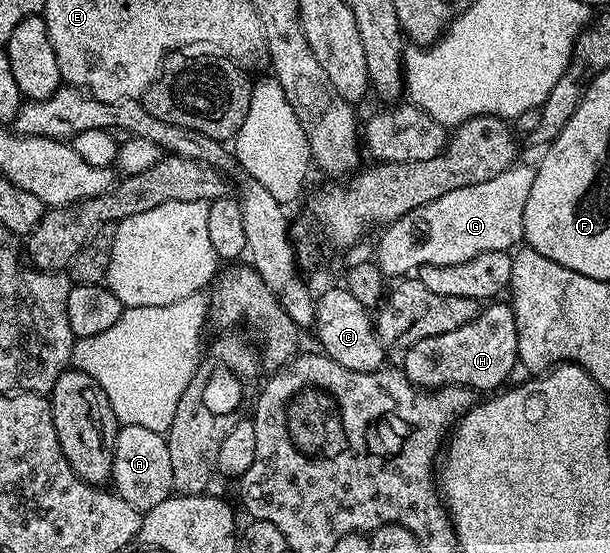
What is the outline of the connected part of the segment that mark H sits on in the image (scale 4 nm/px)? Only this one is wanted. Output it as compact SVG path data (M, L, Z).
M494 300L483 305L478 314L464 328L444 332L444 336L428 336L416 344L405 347L400 363L402 373L408 376L413 386L437 388L440 386L469 386L475 392L494 392L503 385L502 381L513 372L518 361L518 337L516 336L516 316L514 308L506 300Z

